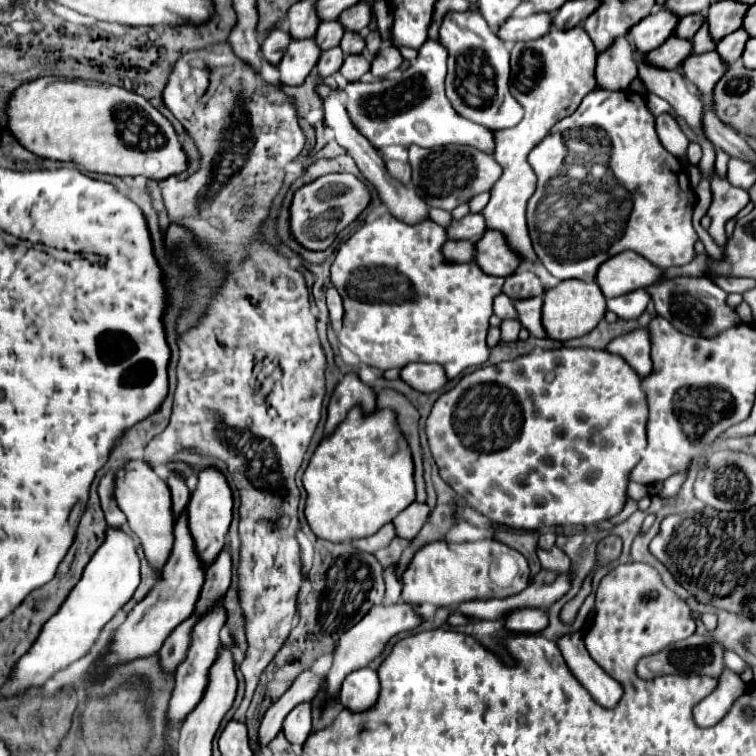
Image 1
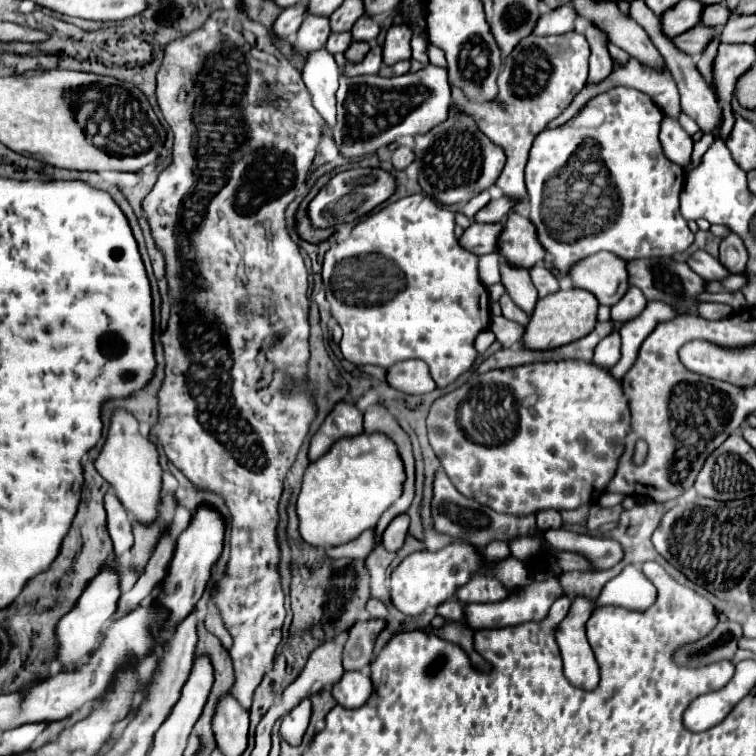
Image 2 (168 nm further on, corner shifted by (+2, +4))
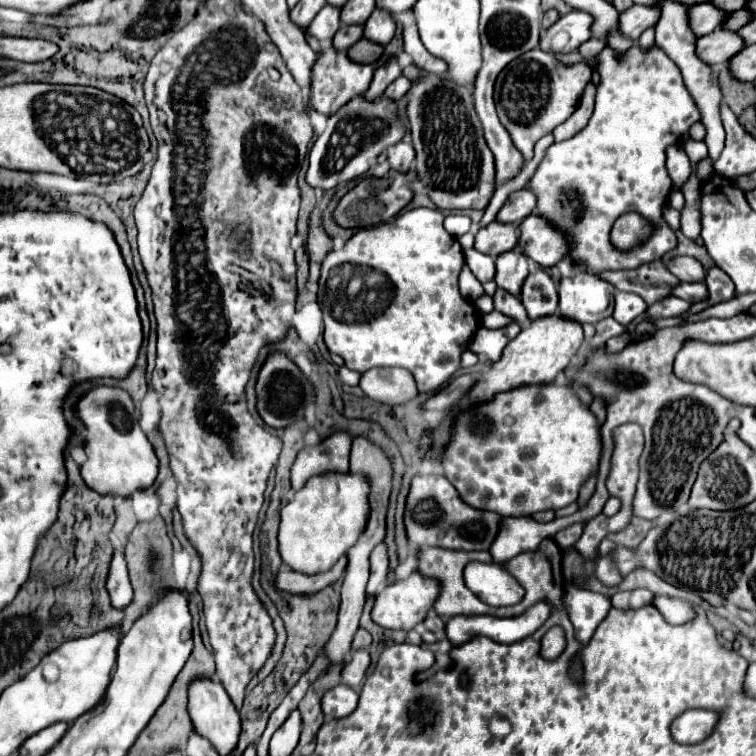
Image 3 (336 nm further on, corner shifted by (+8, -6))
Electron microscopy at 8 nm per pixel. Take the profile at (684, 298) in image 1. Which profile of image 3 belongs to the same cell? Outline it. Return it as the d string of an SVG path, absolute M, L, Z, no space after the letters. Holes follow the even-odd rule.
M662 260L642 264L634 270L612 270L612 272L600 272L602 280L608 280L616 290L634 292L644 298L646 304L654 304L656 300L662 300L670 296L670 290L680 282Z

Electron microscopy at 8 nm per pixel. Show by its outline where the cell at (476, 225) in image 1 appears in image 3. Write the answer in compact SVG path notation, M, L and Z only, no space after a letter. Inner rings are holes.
M522 188L518 192L512 192L512 196L500 208L496 220L520 224L520 220L524 220L528 214L532 214L534 208L536 208L536 194L530 188Z

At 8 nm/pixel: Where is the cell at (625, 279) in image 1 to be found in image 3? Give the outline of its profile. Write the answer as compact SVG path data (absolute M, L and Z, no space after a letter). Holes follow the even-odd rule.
M578 272L562 278L558 286L558 314L578 324L596 324L612 300L614 288L596 274Z

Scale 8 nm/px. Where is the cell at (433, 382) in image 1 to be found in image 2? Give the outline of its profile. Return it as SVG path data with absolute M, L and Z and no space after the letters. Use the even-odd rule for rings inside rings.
M422 360L396 362L392 368L388 368L386 382L404 394L426 394L436 388L434 380L430 378L430 370Z

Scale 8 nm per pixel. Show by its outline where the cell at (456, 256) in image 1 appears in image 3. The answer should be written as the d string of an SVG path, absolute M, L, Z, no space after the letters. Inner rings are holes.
M492 222L486 228L480 228L476 234L474 248L488 256L500 256L516 246L516 226Z

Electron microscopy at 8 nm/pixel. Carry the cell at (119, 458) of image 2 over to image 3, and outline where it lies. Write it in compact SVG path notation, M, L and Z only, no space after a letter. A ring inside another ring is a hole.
M96 384L76 406L76 414L86 428L84 452L88 460L80 466L80 474L88 488L100 494L130 496L136 490L146 490L158 474L158 458L146 434L140 430L140 412L134 408L132 396L118 386Z

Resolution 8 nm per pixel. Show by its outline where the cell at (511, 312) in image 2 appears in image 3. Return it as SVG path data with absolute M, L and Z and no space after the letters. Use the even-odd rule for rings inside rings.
M498 288L494 294L494 308L498 312L514 318L522 328L530 324L530 318L526 316L526 310L524 310L522 302L518 300L518 296L512 296L510 292L504 292L502 288Z

